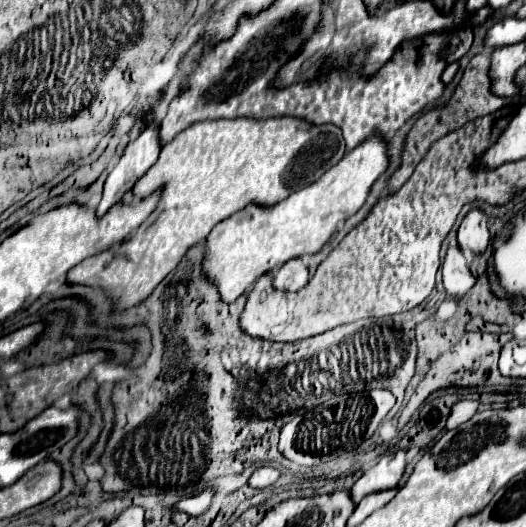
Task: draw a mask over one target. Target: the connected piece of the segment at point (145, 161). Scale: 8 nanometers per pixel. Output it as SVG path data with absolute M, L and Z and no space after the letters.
M152 121L146 131L142 131L134 141L128 143L122 159L106 177L104 197L96 209L96 217L106 215L110 207L120 203L124 193L130 191L134 183L156 163L160 155L160 143L156 135L158 135L158 127Z

